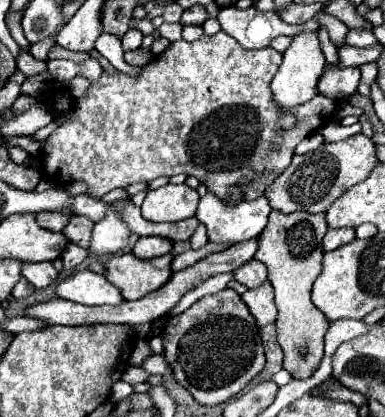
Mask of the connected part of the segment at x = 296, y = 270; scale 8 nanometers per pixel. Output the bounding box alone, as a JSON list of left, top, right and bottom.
[255,211,327,379]

